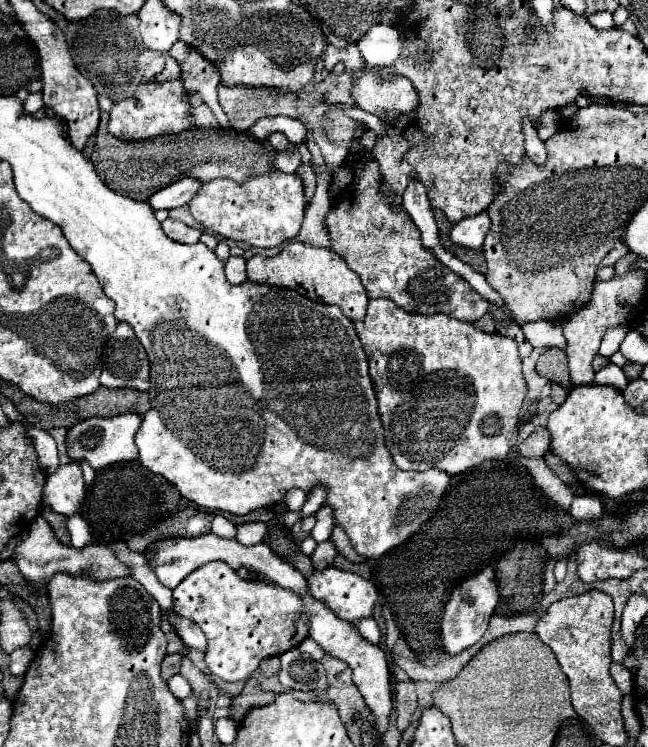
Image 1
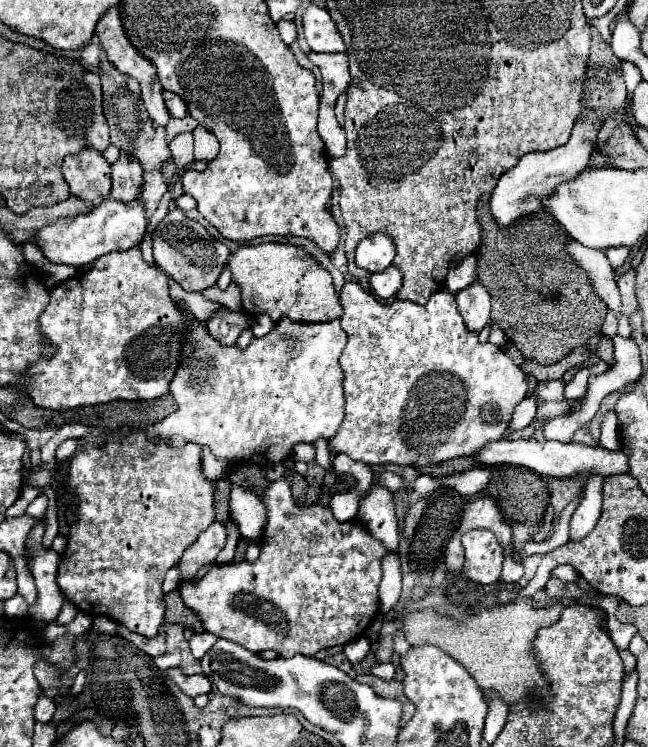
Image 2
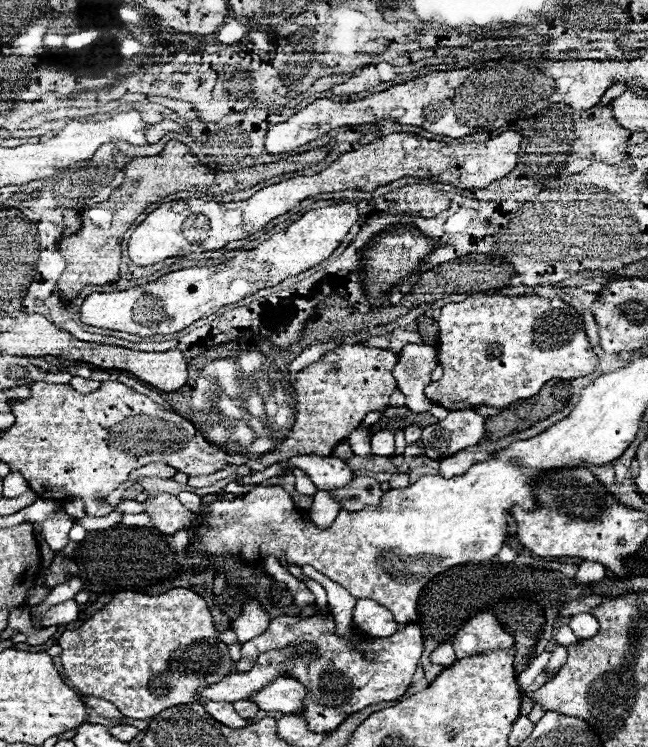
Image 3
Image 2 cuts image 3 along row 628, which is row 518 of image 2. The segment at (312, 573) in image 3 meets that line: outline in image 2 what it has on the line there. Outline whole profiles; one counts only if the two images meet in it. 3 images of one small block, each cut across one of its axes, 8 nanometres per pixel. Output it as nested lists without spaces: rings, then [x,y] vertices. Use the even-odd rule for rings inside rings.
[[[338,454],[334,458],[334,470],[338,472],[340,480],[346,482],[346,486],[332,494],[330,510],[338,522],[348,522],[356,518],[362,498],[370,492],[372,470],[368,464],[352,460],[346,454]]]

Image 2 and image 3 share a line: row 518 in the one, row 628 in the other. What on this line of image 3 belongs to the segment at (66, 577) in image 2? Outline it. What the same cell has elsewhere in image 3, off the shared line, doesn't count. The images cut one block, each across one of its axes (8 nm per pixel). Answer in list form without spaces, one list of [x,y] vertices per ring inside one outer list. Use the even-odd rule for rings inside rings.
[[[172,588],[158,596],[120,592],[78,630],[66,630],[58,644],[62,646],[64,672],[82,696],[104,698],[124,716],[138,720],[154,718],[170,706],[194,702],[198,688],[220,682],[232,672],[228,646],[216,636],[206,600],[188,588]]]

